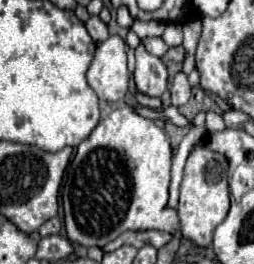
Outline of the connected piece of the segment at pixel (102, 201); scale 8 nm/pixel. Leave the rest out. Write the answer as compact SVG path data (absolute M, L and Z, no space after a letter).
M123 104L109 112L97 128L85 138L75 152L75 158L69 164L63 182L63 212L65 212L65 230L71 242L77 242L85 248L105 246L127 230L165 230L177 236L181 242L185 238L179 234L177 210L169 210L169 180L171 180L171 144L165 130L147 118L141 118L133 112L131 106Z

